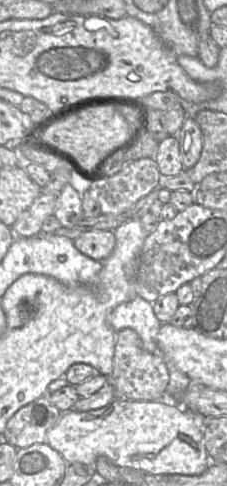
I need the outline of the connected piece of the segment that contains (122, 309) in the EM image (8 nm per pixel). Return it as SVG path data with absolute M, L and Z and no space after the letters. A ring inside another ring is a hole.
M136 295L132 300L118 305L110 314L109 322L116 332L125 328L134 330L146 351L160 354L156 337L163 323L155 315L153 303Z

